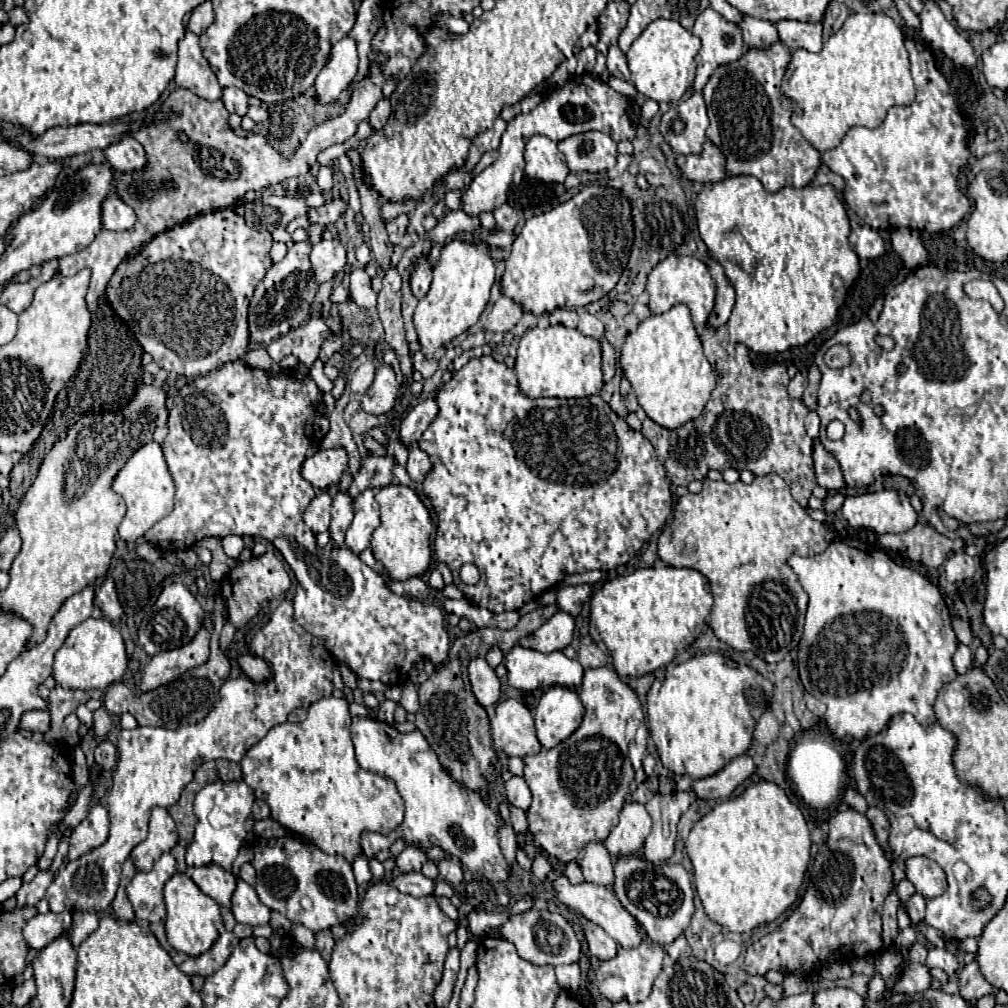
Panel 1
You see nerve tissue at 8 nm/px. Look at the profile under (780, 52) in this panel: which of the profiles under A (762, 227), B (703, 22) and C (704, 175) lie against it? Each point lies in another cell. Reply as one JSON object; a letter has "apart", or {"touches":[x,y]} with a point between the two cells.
{"A":{"touches":[762,184]},"B":{"touches":[722,65]},"C":{"touches":[722,153]}}

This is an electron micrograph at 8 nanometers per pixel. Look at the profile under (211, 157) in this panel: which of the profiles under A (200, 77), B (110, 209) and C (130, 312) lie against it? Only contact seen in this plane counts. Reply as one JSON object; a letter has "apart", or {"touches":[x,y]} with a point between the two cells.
{"A":{"touches":[198,95]},"B":{"touches":[126,205]},"C":{"touches":[183,223]}}

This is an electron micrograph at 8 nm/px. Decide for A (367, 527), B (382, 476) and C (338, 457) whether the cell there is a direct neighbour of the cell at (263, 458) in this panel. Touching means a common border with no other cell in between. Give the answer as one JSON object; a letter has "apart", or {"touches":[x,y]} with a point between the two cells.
{"A":{"touches":[350,550]},"B":"apart","C":{"touches":[303,477]}}

